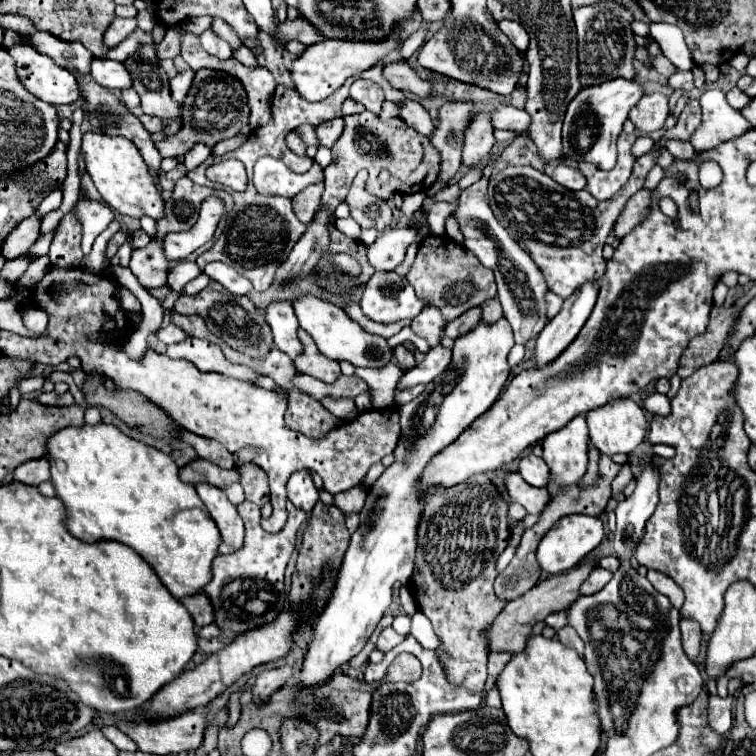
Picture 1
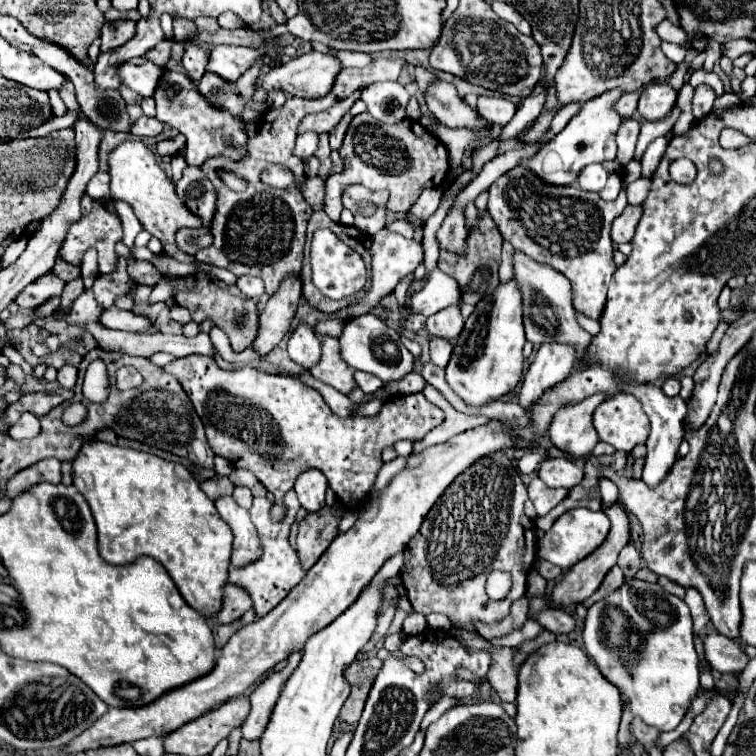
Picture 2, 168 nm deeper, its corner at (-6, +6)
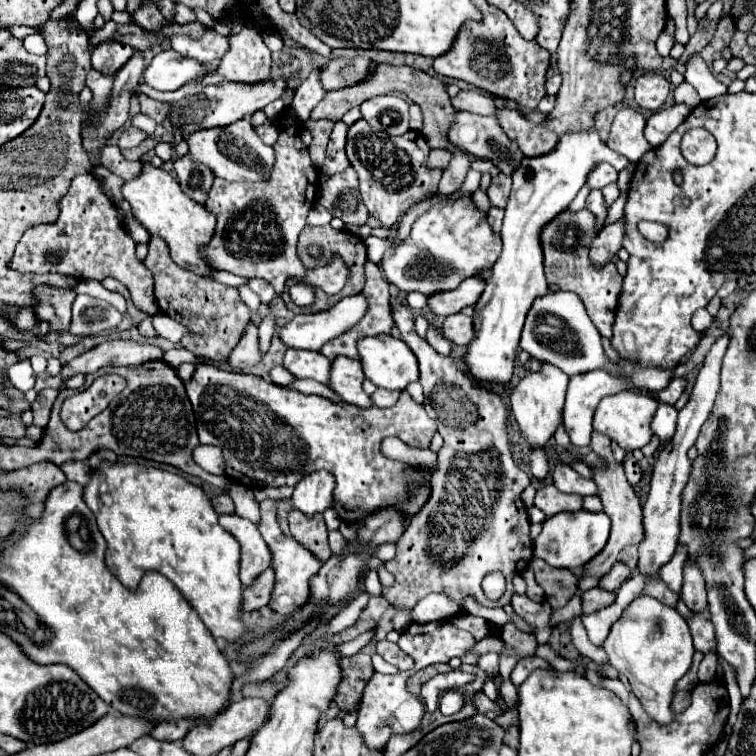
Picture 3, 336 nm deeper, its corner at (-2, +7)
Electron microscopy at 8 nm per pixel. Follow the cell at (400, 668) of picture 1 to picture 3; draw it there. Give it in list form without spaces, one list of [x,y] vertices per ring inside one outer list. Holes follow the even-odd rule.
[[[357,652],[351,658],[341,658],[339,666],[341,666],[341,682],[337,686],[337,694],[333,700],[343,712],[349,712],[355,708],[359,696],[363,694],[365,684],[369,682],[375,670],[371,664],[371,656],[363,652]]]

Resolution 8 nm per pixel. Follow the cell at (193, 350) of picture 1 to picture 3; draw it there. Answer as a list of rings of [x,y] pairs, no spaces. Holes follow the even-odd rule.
[[[105,340],[93,350],[67,362],[61,370],[61,380],[69,380],[75,374],[93,374],[103,366],[137,366],[149,360],[161,360],[163,350],[157,344],[139,344],[123,340]]]

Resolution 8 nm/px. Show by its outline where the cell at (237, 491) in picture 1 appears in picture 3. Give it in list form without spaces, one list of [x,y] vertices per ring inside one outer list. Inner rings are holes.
[[[233,484],[233,486],[229,486],[227,492],[229,492],[229,496],[231,496],[233,502],[235,502],[235,514],[251,520],[253,524],[259,524],[259,522],[261,522],[259,502],[255,500],[251,488],[245,488],[245,486],[241,486],[241,484]]]

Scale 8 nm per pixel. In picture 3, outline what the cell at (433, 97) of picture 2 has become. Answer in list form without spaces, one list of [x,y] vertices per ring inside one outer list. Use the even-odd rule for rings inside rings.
[[[457,112],[457,122],[451,126],[449,140],[451,140],[457,148],[461,148],[461,150],[465,150],[465,152],[469,152],[469,154],[473,154],[473,156],[477,156],[477,158],[489,158],[489,160],[499,168],[499,172],[503,172],[503,174],[507,174],[507,176],[511,176],[513,170],[515,170],[515,168],[521,164],[521,160],[525,158],[525,154],[519,150],[517,142],[513,142],[513,140],[503,132],[503,128],[499,126],[499,122],[497,122],[495,116],[481,116],[481,114]]]

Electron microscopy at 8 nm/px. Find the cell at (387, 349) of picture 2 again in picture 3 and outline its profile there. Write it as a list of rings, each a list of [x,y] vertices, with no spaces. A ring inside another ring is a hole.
[[[393,336],[363,338],[359,344],[365,378],[387,390],[405,390],[419,378],[417,358],[403,340]]]

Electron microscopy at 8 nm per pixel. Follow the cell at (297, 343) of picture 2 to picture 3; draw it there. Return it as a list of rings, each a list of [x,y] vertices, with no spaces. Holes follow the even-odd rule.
[[[287,350],[283,368],[291,372],[295,378],[313,378],[325,386],[329,386],[329,372],[331,360],[325,358],[321,352],[311,350]]]

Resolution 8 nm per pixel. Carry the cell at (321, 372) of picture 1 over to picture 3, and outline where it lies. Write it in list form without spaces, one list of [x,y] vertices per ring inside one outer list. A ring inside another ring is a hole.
[[[337,358],[331,364],[331,388],[341,396],[341,400],[355,404],[359,408],[371,408],[371,396],[363,390],[363,368],[361,362],[351,358]]]

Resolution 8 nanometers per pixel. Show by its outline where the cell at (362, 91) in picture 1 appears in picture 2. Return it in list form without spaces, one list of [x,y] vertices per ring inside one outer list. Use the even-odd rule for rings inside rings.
[[[397,81],[371,83],[361,91],[361,99],[367,103],[367,111],[381,123],[397,123],[405,119],[405,105],[409,93]]]

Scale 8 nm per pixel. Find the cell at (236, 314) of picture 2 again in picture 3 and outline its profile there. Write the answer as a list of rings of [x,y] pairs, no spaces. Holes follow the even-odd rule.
[[[157,236],[149,240],[149,254],[143,264],[155,276],[155,300],[159,310],[189,330],[189,336],[181,338],[183,348],[193,352],[201,362],[223,362],[241,340],[245,326],[251,322],[249,308],[241,300],[239,290],[177,266],[169,256],[167,242]]]

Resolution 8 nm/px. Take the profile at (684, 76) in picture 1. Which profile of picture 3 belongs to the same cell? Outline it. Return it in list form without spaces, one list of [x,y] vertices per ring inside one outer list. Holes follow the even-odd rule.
[[[695,54],[689,62],[687,62],[687,70],[685,70],[685,80],[697,90],[701,100],[709,100],[715,96],[721,96],[727,92],[727,86],[721,84],[713,72],[709,70],[709,66],[703,62],[703,58],[699,54]]]

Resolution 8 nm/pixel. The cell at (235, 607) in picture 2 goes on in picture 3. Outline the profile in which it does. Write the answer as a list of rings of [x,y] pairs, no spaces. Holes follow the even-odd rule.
[[[267,568],[253,586],[249,586],[249,590],[245,590],[245,600],[243,600],[243,610],[253,612],[259,610],[263,606],[269,604],[271,592],[275,586],[275,572],[273,568]]]

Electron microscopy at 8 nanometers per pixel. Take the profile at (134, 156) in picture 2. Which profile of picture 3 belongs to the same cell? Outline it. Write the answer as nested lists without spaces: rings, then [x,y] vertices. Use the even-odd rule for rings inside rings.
[[[143,162],[143,172],[135,180],[125,182],[123,196],[131,204],[133,216],[149,230],[151,236],[159,236],[169,244],[171,258],[185,270],[191,270],[199,276],[211,276],[215,270],[201,254],[201,248],[205,248],[213,234],[215,234],[215,216],[205,210],[203,204],[187,198],[187,194],[181,192],[179,182],[165,172],[163,168],[153,168],[149,162]]]

